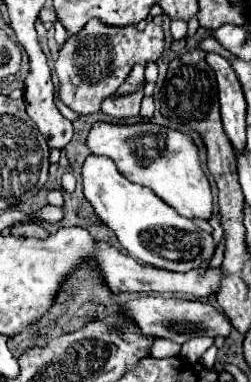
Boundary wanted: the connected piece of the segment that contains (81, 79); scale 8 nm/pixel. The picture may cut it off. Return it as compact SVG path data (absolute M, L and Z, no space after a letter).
M92 19L92 23L88 23L88 27L84 27L84 31L80 31L80 35L70 35L68 41L60 47L60 57L54 63L54 71L58 75L58 95L62 99L64 105L68 105L74 113L78 115L90 115L100 111L100 103L104 97L116 93L116 89L126 81L126 77L130 75L132 67L136 63L146 65L148 61L156 61L160 57L164 49L164 33L162 27L148 23L144 31L138 31L136 27L108 27L104 23L96 23L96 19Z

